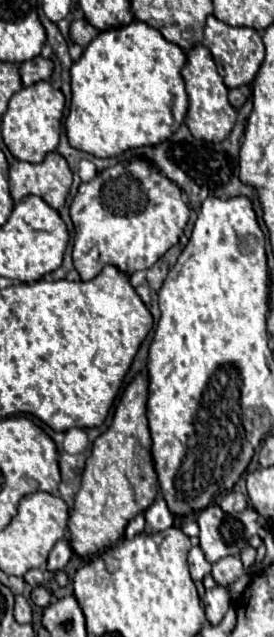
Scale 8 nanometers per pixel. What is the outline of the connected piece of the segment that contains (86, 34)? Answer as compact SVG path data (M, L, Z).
M86 19L74 21L74 23L70 25L70 37L72 37L72 41L78 43L78 45L82 45L82 47L86 47L96 35L98 35L98 29L92 27Z

